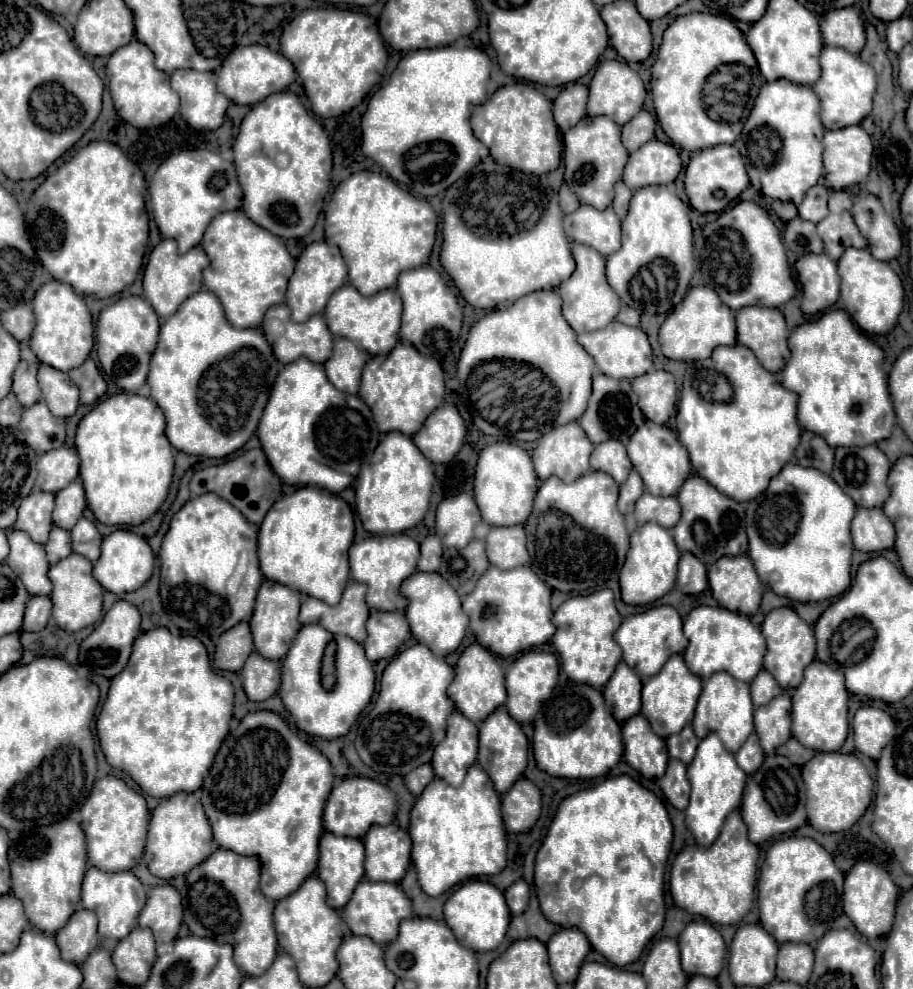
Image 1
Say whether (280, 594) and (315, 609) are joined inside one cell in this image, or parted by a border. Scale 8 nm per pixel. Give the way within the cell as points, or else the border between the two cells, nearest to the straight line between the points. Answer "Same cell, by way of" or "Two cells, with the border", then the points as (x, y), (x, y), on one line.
Two cells, with the border (303, 626), (299, 620), (299, 612), (304, 596)

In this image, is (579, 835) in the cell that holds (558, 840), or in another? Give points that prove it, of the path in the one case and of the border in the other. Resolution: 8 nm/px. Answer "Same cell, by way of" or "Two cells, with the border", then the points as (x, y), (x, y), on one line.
Same cell, by way of (568, 839)

